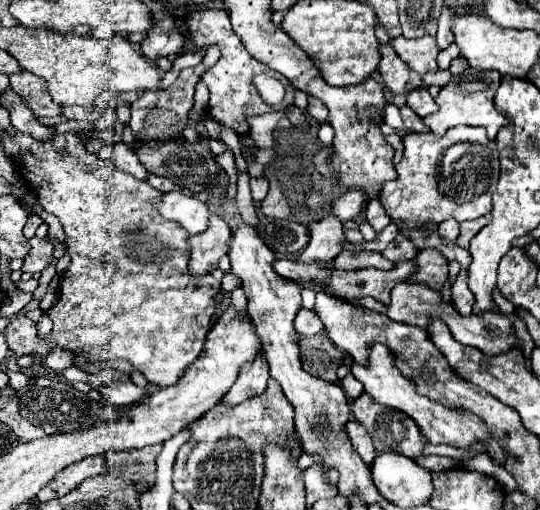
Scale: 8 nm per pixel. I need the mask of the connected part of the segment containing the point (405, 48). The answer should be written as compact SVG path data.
M402 35L391 39L391 47L397 51L401 61L417 71L417 73L429 73L437 71L437 55L439 47L435 43L435 37L421 37L421 39L407 39Z

